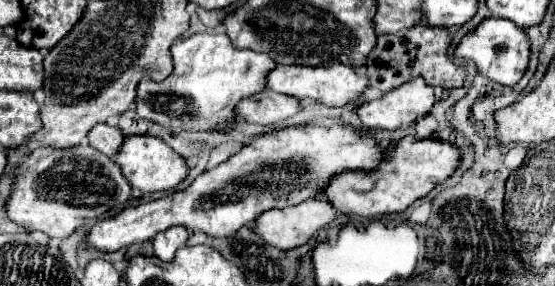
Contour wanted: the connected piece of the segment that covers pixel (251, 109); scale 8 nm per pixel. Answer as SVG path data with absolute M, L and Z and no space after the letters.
M262 90L254 96L244 98L236 112L252 124L276 124L290 116L294 116L300 110L300 102L294 96L278 94L274 90Z

